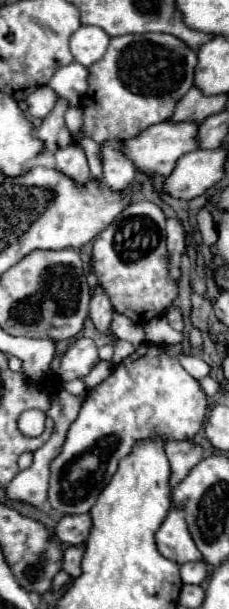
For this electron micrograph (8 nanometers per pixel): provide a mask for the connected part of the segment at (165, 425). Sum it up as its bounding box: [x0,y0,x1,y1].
[49,345,207,515]

